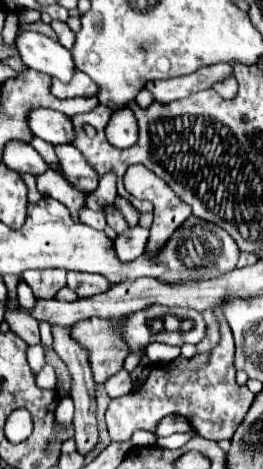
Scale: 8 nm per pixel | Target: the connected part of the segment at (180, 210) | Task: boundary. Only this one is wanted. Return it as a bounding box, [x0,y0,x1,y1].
[126,164,192,252]

